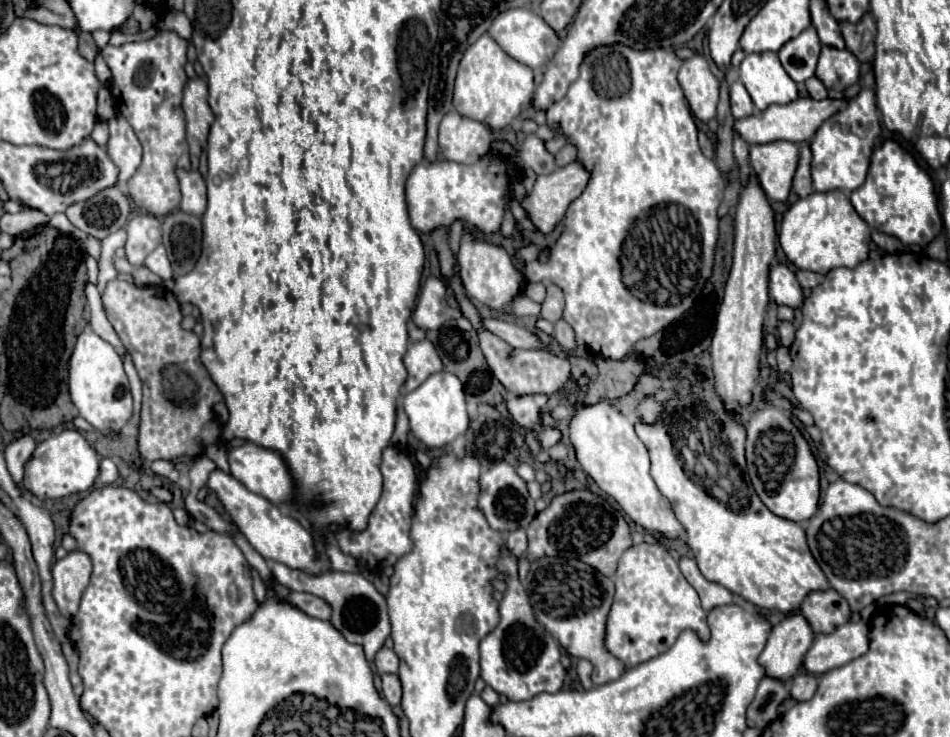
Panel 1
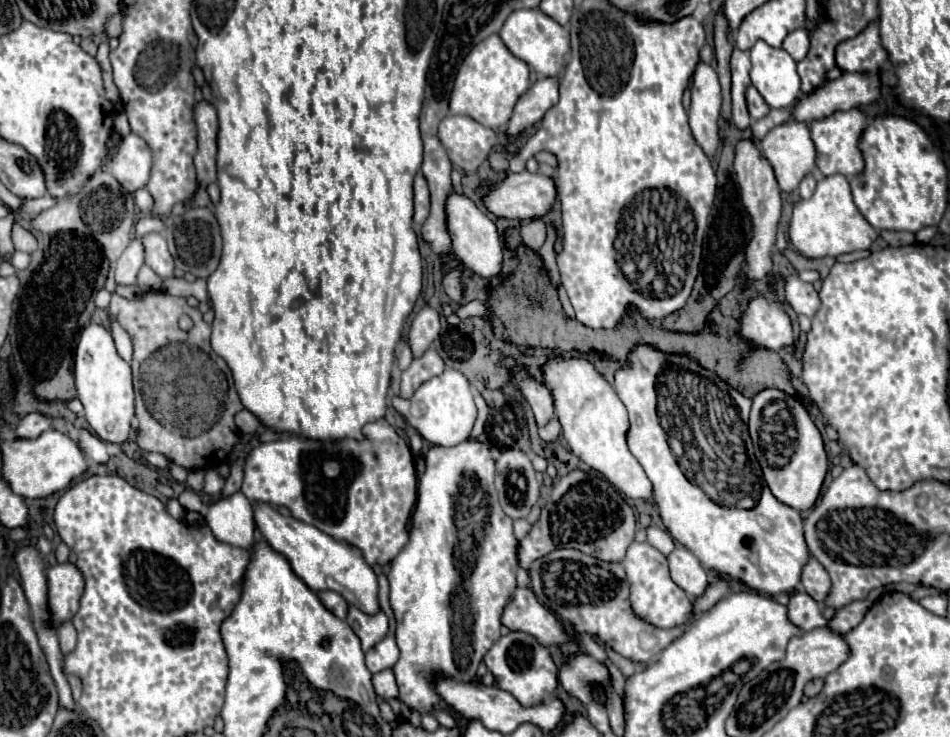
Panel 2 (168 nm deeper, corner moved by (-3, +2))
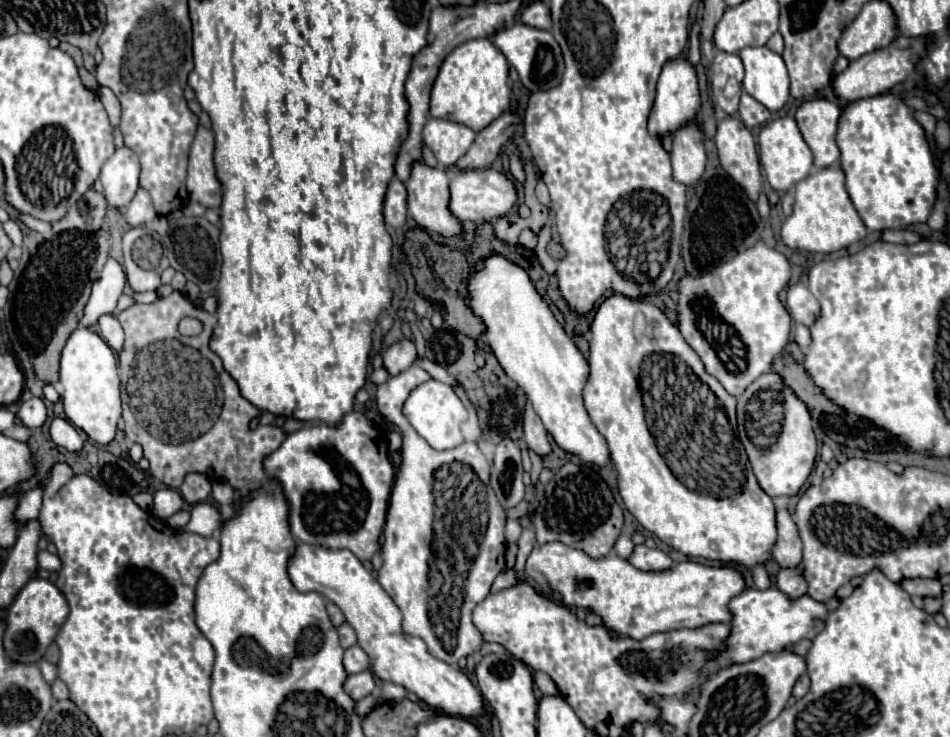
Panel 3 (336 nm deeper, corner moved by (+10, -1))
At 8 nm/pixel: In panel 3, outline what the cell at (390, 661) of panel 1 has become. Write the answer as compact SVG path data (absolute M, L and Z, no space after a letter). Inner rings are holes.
M351 646L349 650L345 650L343 666L345 666L347 674L357 674L357 672L369 670L371 668L371 660L365 654L365 650L361 650L361 646Z

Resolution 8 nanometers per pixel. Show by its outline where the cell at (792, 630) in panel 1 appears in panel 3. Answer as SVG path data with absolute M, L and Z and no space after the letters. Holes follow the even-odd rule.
M779 570L777 576L777 588L789 598L789 600L797 600L799 596L803 596L807 592L807 582L803 578L803 570Z

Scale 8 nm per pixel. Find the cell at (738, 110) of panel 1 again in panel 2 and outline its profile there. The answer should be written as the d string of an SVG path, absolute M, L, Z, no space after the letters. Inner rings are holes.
M754 85L748 87L746 101L748 101L748 109L750 109L750 117L752 117L752 119L762 119L764 115L768 115L770 107L766 105L764 97L758 93L758 89L756 89Z

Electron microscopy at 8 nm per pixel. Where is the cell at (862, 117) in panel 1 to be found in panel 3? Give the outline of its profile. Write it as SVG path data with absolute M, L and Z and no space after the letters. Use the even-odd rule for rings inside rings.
M829 100L803 102L795 112L797 126L803 140L813 152L817 168L829 168L839 160L839 148L835 142L841 108Z

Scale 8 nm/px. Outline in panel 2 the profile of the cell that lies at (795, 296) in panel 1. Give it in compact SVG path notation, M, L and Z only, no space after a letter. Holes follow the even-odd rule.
M792 275L786 279L784 293L786 293L786 301L794 307L796 313L806 315L806 317L816 315L816 311L820 307L820 299L818 299L818 293L812 283L800 281L796 275Z

